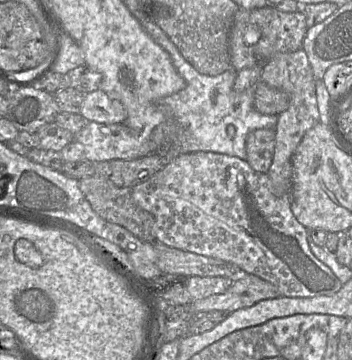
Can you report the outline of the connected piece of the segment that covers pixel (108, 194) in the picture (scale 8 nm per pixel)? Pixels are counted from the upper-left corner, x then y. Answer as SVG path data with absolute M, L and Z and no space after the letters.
M95 174L80 179L79 186L99 216L125 227L141 240L156 241L154 217L135 203L132 187L118 187L109 179Z

